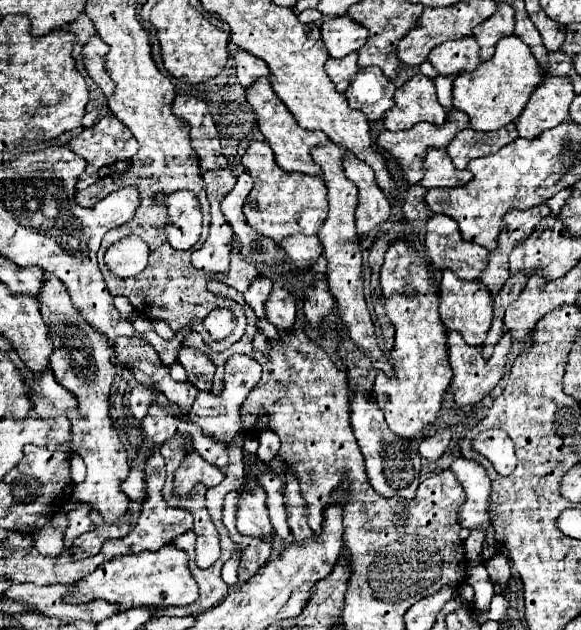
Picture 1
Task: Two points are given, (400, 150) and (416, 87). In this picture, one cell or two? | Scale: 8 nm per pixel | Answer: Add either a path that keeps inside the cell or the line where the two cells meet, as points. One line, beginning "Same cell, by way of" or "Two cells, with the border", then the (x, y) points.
Two cells, with the border (386, 129), (393, 132), (410, 130), (419, 122), (441, 125), (446, 122), (448, 113)

